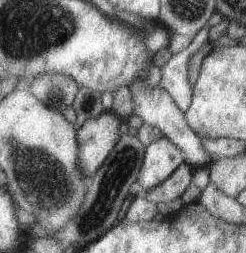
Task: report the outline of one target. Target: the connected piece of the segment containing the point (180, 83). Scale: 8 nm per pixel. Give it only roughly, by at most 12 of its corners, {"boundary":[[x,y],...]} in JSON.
{"boundary":[[203,27],[187,48],[172,54],[160,68],[159,86],[184,113],[190,108],[193,85],[188,62],[204,44]]}

